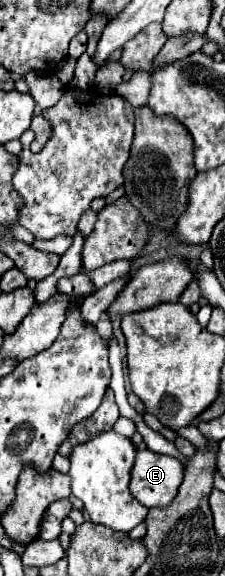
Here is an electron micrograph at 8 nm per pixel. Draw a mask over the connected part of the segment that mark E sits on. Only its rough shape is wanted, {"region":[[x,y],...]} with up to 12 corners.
{"region":[[139,451],[131,495],[147,509],[167,507],[185,469],[175,457]]}

